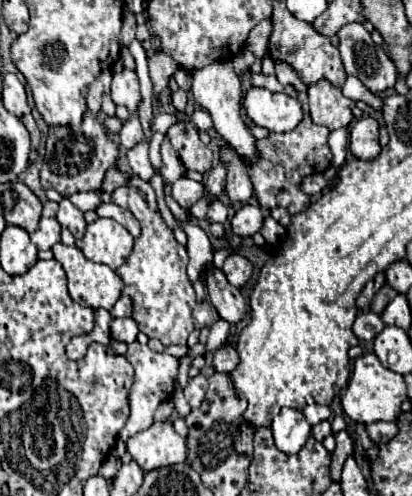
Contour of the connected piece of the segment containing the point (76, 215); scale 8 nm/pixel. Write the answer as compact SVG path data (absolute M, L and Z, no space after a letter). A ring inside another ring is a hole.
M66 197L60 201L60 209L58 209L58 215L56 215L58 223L62 227L68 227L72 231L72 235L76 237L76 245L80 247L82 245L82 237L86 233L86 221L84 221L84 213L74 207Z

